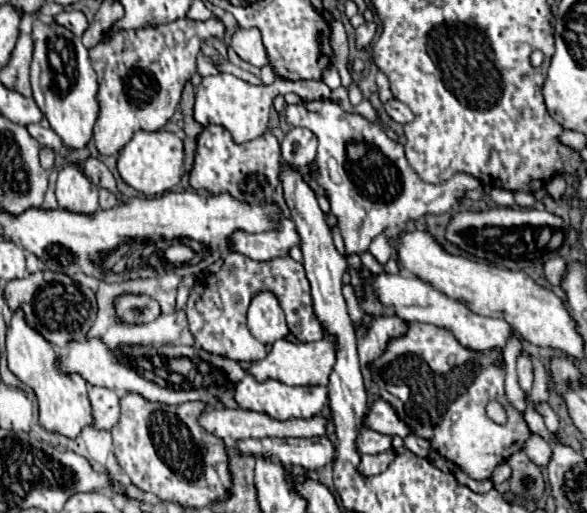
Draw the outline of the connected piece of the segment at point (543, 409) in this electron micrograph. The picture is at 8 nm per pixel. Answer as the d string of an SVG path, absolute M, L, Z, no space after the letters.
M542 403L542 405L538 405L536 409L542 413L548 431L550 431L550 433L558 433L558 417L556 417L556 413L550 409L550 405L548 405L548 403Z

